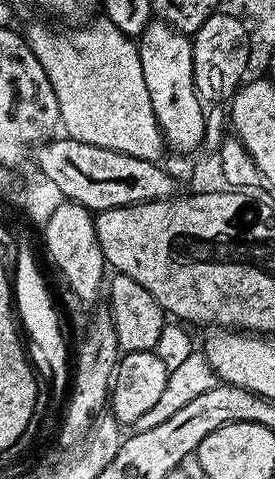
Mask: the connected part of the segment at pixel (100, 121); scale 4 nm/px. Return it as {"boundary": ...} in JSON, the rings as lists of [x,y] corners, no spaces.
{"boundary":[[[98,18],[90,21],[95,23],[66,29],[70,31],[57,31],[42,23],[34,23],[24,31],[26,42],[36,53],[36,61],[44,65],[44,73],[52,81],[61,130],[69,138],[88,145],[100,145],[141,159],[161,160],[162,150],[165,152],[168,144],[156,121],[148,85],[144,85],[137,42],[120,33],[110,19]]]}

